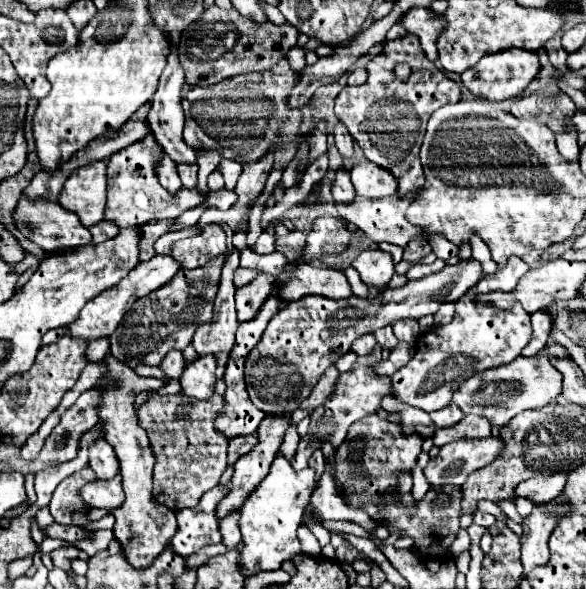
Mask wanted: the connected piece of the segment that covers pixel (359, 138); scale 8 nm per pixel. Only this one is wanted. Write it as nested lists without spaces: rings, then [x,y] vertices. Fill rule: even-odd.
[[[405,35],[405,37],[393,39],[393,41],[387,41],[385,51],[383,51],[383,59],[373,57],[373,61],[367,65],[367,71],[369,71],[369,79],[367,79],[365,85],[357,85],[357,87],[345,85],[343,87],[343,91],[335,99],[335,115],[349,129],[349,133],[353,135],[353,139],[361,145],[361,149],[365,151],[365,155],[369,157],[369,161],[373,161],[373,163],[377,163],[377,165],[387,167],[389,171],[393,171],[393,175],[399,181],[399,193],[407,193],[407,191],[413,191],[413,189],[421,189],[423,183],[425,183],[421,161],[411,159],[411,161],[405,161],[405,165],[399,165],[399,159],[389,159],[389,155],[383,155],[383,151],[385,151],[383,145],[379,147],[371,139],[375,133],[361,131],[361,125],[369,119],[369,115],[371,115],[371,111],[375,111],[375,107],[377,109],[383,107],[389,113],[389,109],[393,107],[391,103],[407,103],[405,113],[433,113],[441,105],[459,103],[461,101],[461,87],[459,87],[457,81],[447,79],[445,73],[441,69],[437,69],[431,61],[427,61],[425,53],[421,51],[421,45],[419,45],[417,37],[413,37],[413,35]],[[401,61],[407,63],[407,65],[411,65],[411,69],[413,69],[411,77],[405,83],[399,81],[393,75],[395,63],[401,63]]]

